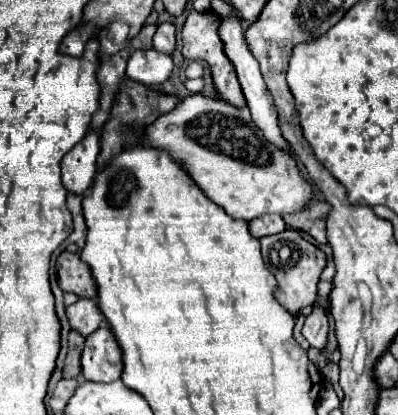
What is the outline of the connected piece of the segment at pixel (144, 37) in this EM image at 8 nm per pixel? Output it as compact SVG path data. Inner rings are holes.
M150 24L150 26L144 26L140 30L140 34L130 42L132 50L146 50L146 48L152 48L152 36L156 32L156 24Z

